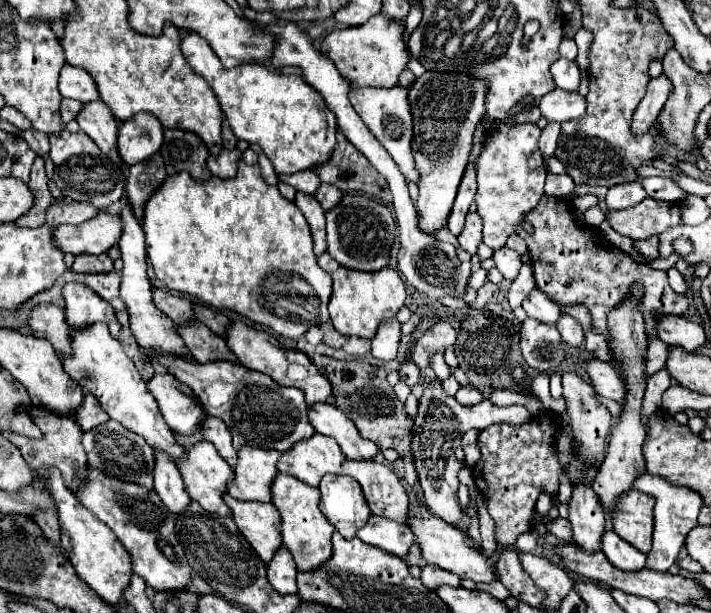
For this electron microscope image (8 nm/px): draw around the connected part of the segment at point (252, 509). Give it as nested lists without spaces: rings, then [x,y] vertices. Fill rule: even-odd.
[[[225,495],[225,503],[233,511],[233,519],[257,555],[269,563],[275,551],[283,545],[281,539],[281,515],[273,503],[237,501]]]

